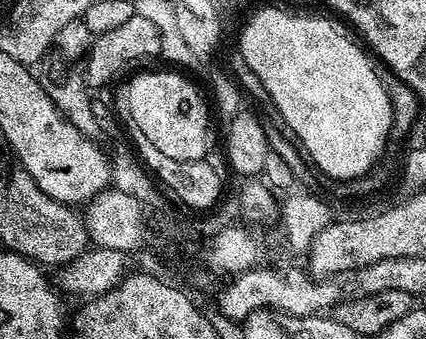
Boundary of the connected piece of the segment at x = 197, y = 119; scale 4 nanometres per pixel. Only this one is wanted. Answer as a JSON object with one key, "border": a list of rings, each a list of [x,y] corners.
{"border":[[[142,73],[130,81],[130,109],[134,109],[134,121],[142,125],[142,133],[146,133],[168,159],[203,160],[210,145],[210,117],[197,87],[178,73]]]}

